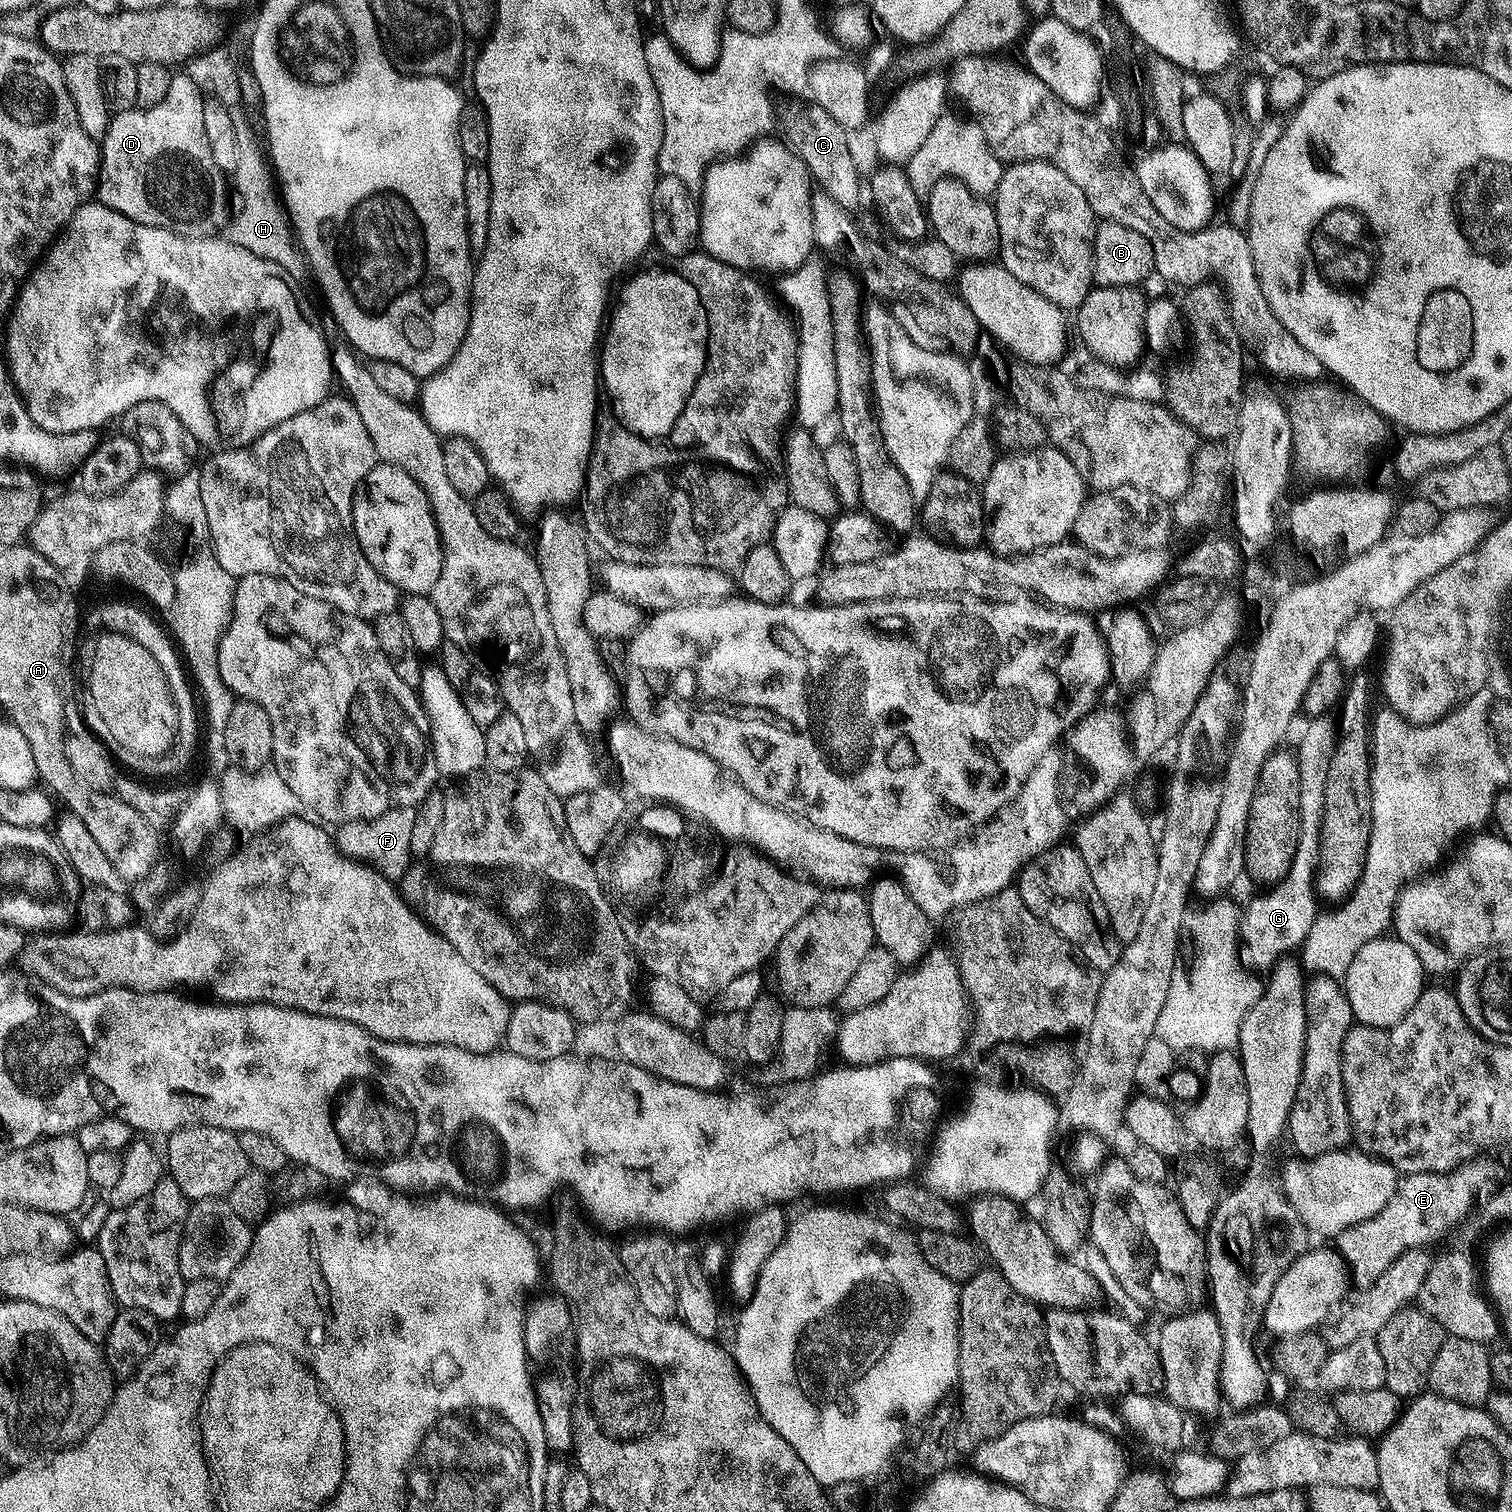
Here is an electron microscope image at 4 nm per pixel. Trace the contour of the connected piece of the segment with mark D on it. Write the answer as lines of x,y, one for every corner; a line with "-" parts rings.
187,74
173,75
170,82
170,90
158,106
149,108
132,108
129,112
117,112
108,121
108,129
102,141
102,167
98,181
98,200
108,208
118,210
126,218
130,218
139,224
154,226
155,228
171,228
172,231
180,233
181,236
216,236
217,233
228,224
228,188
224,185
225,169
218,166
214,154
210,152
210,142
206,140
206,129
202,126
202,106
206,103
205,93
201,92
199,86
192,81

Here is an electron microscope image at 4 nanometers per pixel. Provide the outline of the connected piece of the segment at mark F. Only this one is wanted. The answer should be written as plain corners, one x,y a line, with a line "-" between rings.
388,808
378,818
355,820
339,825
334,839
340,855
359,861
380,872
388,880
399,882
404,879
409,864
413,863
414,853
410,850
410,833
414,830
416,808

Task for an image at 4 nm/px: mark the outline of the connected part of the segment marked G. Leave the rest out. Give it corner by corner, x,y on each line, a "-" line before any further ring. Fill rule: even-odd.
1319,715
1307,721
1304,733
1300,736
1300,745
1294,748
1298,762
1298,814
1300,815
1300,841
1294,854
1294,862
1279,883
1261,896
1256,896
1245,907
1240,922
1242,937
1242,956
1253,969
1271,969
1272,965
1287,955
1292,948
1313,935
1318,915
1318,897
1314,889
1316,862
1320,854
1320,826
1324,803
1326,802
1326,774
1330,771
1330,758
1338,739
1338,728
1328,721
1327,715

